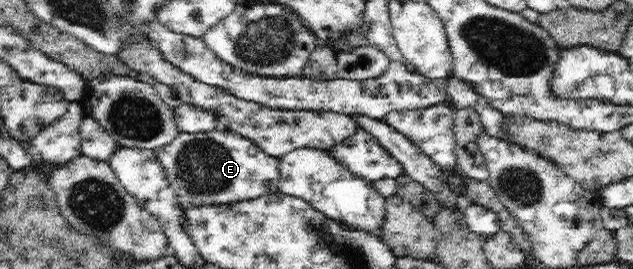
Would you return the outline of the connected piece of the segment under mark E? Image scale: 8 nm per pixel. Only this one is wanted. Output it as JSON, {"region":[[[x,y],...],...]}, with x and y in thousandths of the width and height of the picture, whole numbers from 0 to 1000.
{"region":[[[349,472],[319,494],[284,491],[273,528],[245,561],[289,770],[370,758],[442,714],[441,587],[419,572],[390,509]]]}

